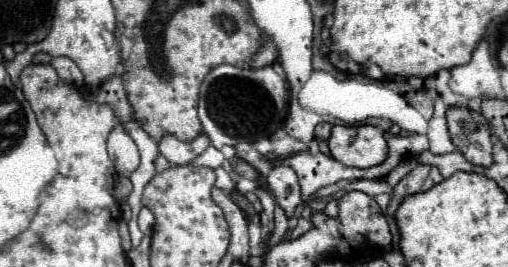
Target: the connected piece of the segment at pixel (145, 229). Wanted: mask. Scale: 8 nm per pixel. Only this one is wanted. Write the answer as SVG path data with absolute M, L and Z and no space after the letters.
M142 207L142 209L140 209L140 215L138 215L138 225L140 225L140 231L142 231L144 235L152 235L154 215L152 215L146 207Z

